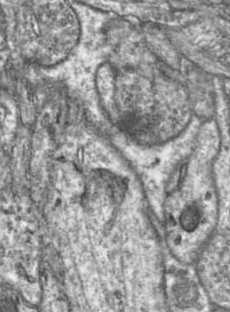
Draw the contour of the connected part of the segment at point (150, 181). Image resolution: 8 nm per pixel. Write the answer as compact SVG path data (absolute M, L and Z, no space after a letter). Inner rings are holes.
M193 114L185 129L178 136L164 143L153 145L139 143L127 130L115 123L112 123L112 130L104 131L104 136L136 172L142 183L150 211L155 215L157 220L163 224L165 222L163 206L166 197L166 186L177 166L194 151L196 137L202 122L203 119Z

